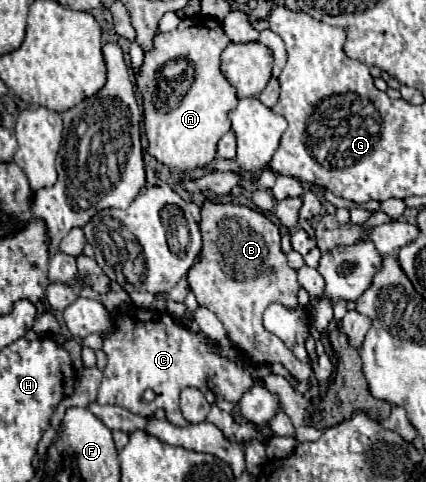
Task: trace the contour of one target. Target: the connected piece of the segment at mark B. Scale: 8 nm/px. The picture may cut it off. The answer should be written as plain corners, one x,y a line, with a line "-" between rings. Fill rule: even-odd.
204,200
204,204
200,206
200,214
202,214
202,220
198,228
202,234
202,254
198,262
188,270
188,286
194,292
198,304
212,310
222,320
224,328
228,330
228,338
240,350
240,356
244,362
252,366
280,362
292,374
294,380
308,382
310,388
318,386
318,378
314,374
310,356
306,356
306,360
298,360
292,354
292,350
276,334
268,332
262,326
262,314
272,302
278,302
290,310
298,308
300,284
296,280
296,270
288,266
286,254
280,248
280,228
264,212
252,210
248,206
238,206
238,204
222,204
222,202

